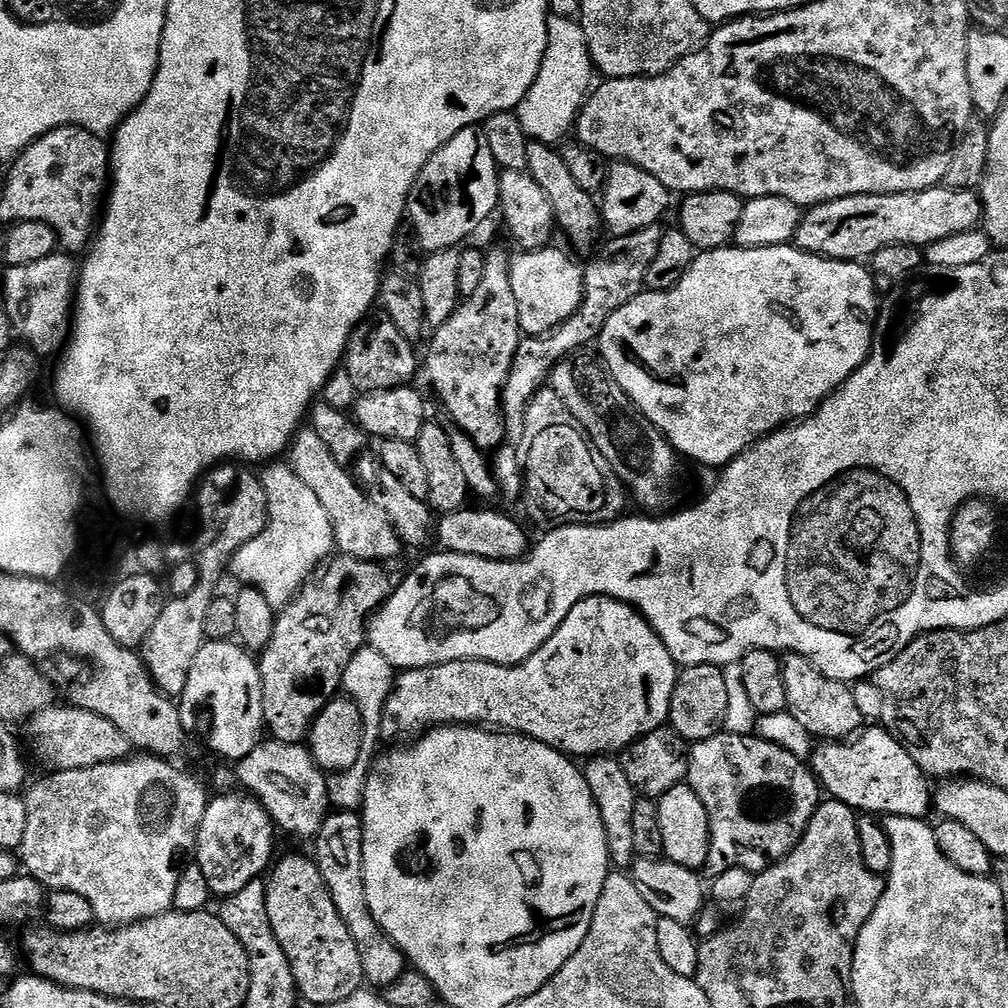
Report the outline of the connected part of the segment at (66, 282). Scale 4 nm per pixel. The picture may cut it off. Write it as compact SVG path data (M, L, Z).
M57 250L39 262L27 266L14 266L5 271L4 300L2 306L10 318L10 326L17 337L37 354L61 347L70 320L70 305L73 303L78 283L78 264L71 255Z

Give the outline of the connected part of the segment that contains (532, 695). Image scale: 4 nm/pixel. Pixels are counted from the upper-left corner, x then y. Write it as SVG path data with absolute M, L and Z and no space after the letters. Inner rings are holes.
M591 596L578 602L574 606L574 610L570 610L570 614L566 614L562 626L558 626L554 635L533 656L526 658L520 664L491 664L485 660L455 660L429 668L409 668L401 671L397 675L396 683L392 685L392 693L389 694L388 701L384 706L384 717L380 720L380 731L383 739L387 741L394 739L395 736L413 735L412 737L415 737L421 730L434 728L441 724L484 725L492 730L519 732L521 736L541 740L546 746L564 753L569 758L577 758L576 756L591 758L601 754L620 754L638 738L665 727L666 717L670 714L670 698L674 694L677 675L678 665L675 658L670 654L670 650L666 650L662 638L658 638L656 631L648 625L647 620L636 609L609 596ZM636 708L645 708L648 712L656 712L650 713L649 716L643 716Z

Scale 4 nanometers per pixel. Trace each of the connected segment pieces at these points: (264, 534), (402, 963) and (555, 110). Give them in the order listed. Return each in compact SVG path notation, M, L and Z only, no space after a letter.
M269 463L265 467L268 469L259 473L266 492L268 521L256 537L233 553L230 565L230 572L241 580L241 585L258 589L276 610L292 603L293 596L308 583L336 548L330 514L326 514L314 490L302 482L291 463L280 463Z
M329 811L314 837L314 844L316 844L314 859L326 882L326 890L330 890L330 898L334 902L334 910L338 910L338 918L346 922L346 930L350 930L358 946L365 981L373 989L383 990L389 988L394 982L398 982L398 978L406 971L406 961L400 947L380 929L378 922L370 914L364 897L362 883L364 879L362 870L363 825L360 812Z
M549 15L546 54L534 86L526 90L526 98L522 98L518 109L525 137L538 144L559 145L565 139L563 136L573 131L576 117L593 87L592 76L594 65L582 26L571 16Z

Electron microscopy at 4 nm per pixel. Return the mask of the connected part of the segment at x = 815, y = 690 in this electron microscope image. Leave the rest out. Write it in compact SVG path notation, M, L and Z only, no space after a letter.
M796 652L782 660L782 682L786 682L786 710L798 718L801 726L820 742L844 742L855 737L865 727L862 710L854 702L851 687L845 681L826 678L812 667L812 661Z

